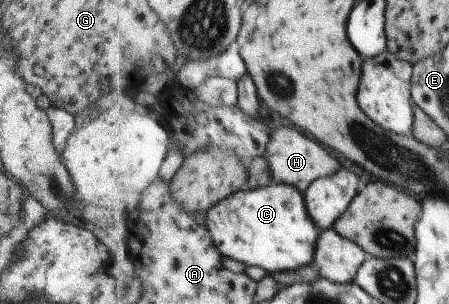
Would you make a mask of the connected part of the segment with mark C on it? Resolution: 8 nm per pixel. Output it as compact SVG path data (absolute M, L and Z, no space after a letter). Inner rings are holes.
M274 183L261 188L246 188L209 210L206 214L206 227L209 228L215 246L222 255L243 262L246 266L262 267L267 273L287 272L309 266L315 261L318 243L323 230L315 222L307 207L306 196L297 186L286 183Z

